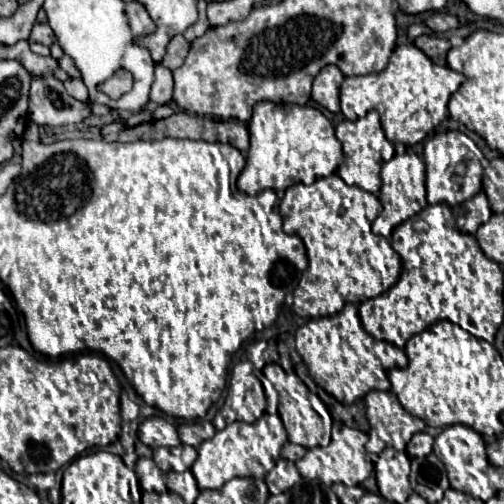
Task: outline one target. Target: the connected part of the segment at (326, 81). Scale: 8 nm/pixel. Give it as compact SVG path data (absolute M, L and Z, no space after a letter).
M336 65L324 67L312 85L312 99L324 109L338 113L340 111L340 83L344 81L344 73Z

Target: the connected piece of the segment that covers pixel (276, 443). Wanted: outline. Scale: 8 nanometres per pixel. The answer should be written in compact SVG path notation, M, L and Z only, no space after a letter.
M264 414L255 423L230 423L218 431L212 439L198 447L192 475L200 489L220 489L234 477L265 477L280 457L283 445L288 441L284 425L277 414Z

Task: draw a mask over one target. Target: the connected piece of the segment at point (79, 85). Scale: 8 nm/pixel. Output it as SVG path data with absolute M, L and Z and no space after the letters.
M66 79L66 81L64 81L64 87L66 87L66 91L68 91L74 99L78 99L78 101L88 101L88 89L86 89L86 85L84 85L82 79Z

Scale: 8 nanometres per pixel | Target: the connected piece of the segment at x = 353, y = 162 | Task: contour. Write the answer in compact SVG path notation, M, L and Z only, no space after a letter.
M370 111L364 119L358 121L342 121L336 125L336 137L344 149L344 161L338 167L338 175L348 185L356 185L372 195L380 191L380 167L395 155L395 147L386 137L380 125L380 117L376 111Z

